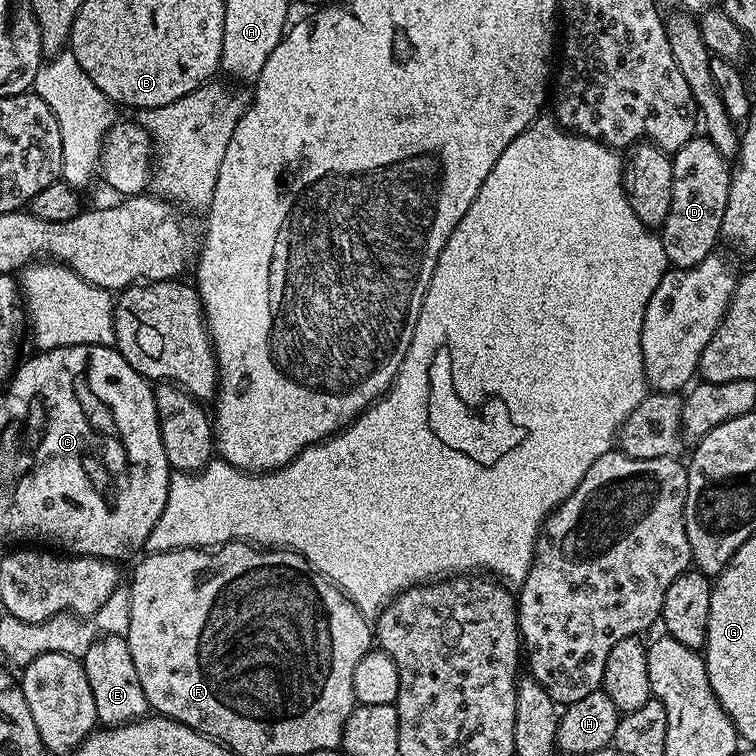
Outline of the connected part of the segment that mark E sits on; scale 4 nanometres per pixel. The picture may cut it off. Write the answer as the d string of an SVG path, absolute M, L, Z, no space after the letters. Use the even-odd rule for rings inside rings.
M100 636L83 649L82 663L94 694L96 718L101 725L129 724L131 720L149 715L146 694L142 694L142 682L138 682L138 670L134 670L134 658L130 658L130 646L125 637Z

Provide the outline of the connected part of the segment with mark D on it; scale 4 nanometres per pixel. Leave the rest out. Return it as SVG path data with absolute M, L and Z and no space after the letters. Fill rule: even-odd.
M693 138L686 142L672 158L672 197L670 214L658 235L666 250L666 258L673 268L698 266L717 251L716 240L721 239L722 214L726 214L728 187L732 181L730 164L707 138Z

